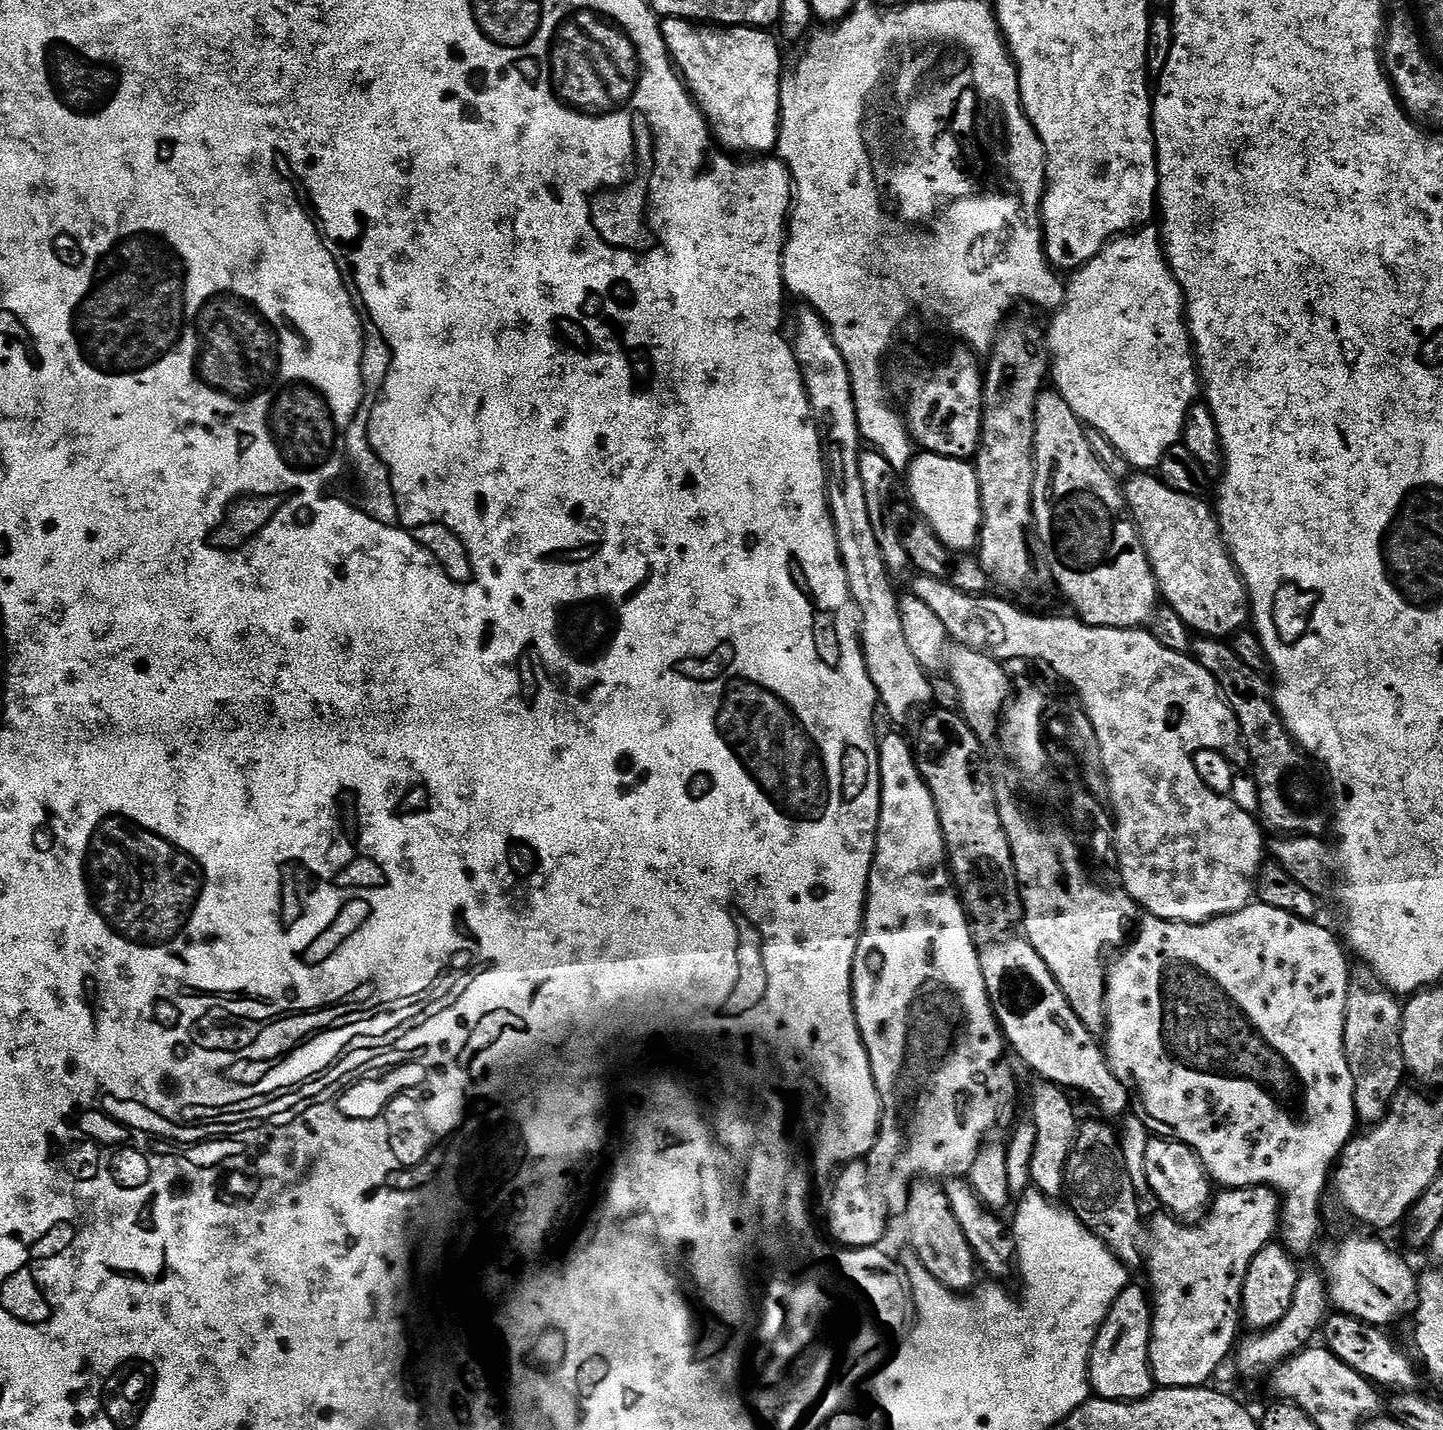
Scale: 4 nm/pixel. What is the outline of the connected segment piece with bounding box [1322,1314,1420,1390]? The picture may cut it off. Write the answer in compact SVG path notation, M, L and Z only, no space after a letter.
M1332 1314L1327 1317L1322 1328L1322 1340L1328 1351L1333 1352L1339 1360L1344 1360L1346 1366L1358 1370L1365 1378L1377 1386L1385 1384L1396 1390L1412 1390L1417 1387L1420 1376L1412 1365L1412 1360L1387 1336L1383 1327L1374 1324L1365 1324L1353 1316Z

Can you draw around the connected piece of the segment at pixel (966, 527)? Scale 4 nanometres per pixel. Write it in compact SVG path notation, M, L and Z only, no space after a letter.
M921 451L913 455L911 464L906 469L908 475L908 492L916 503L915 511L926 518L926 522L938 534L938 538L953 552L968 554L977 547L980 539L980 487L976 477L976 469L969 461L955 460L939 456L933 452Z

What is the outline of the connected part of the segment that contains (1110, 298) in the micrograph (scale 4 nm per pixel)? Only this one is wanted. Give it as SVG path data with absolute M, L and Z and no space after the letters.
M1145 226L1137 228L1131 232L1123 233L1105 244L1104 249L1084 267L1075 269L1071 273L1072 281L1069 279L1064 293L1064 302L1055 309L1052 325L1048 328L1048 344L1046 352L1050 357L1050 380L1055 391L1059 392L1062 398L1074 410L1074 414L1079 418L1080 423L1098 430L1104 435L1114 450L1126 460L1126 462L1136 470L1156 470L1162 462L1162 454L1170 450L1175 444L1181 443L1184 435L1184 423L1186 414L1192 404L1197 403L1198 393L1202 385L1196 366L1196 353L1192 346L1192 337L1188 334L1188 322L1186 319L1186 309L1184 306L1184 292L1180 284L1176 281L1176 276L1172 268L1168 265L1168 257L1164 254L1162 243L1162 233L1159 227Z

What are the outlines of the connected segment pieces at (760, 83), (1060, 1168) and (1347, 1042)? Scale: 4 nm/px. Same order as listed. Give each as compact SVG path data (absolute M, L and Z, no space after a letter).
M675 18L665 19L661 28L673 65L712 129L717 145L732 154L771 153L780 135L782 67L777 37L762 28L697 26L691 20Z
M1043 1078L1037 1081L1032 1088L1032 1116L1036 1119L1036 1132L1034 1131L1031 1179L1041 1193L1050 1198L1056 1198L1064 1188L1064 1178L1066 1182L1066 1169L1074 1152L1078 1119L1076 1120L1076 1108L1068 1097L1071 1095L1065 1089Z
M1356 962L1351 965L1344 1045L1354 1074L1356 1115L1368 1126L1378 1123L1388 1113L1388 1105L1405 1087L1408 1067L1402 1050L1403 1013L1401 1001L1372 975L1367 964Z

